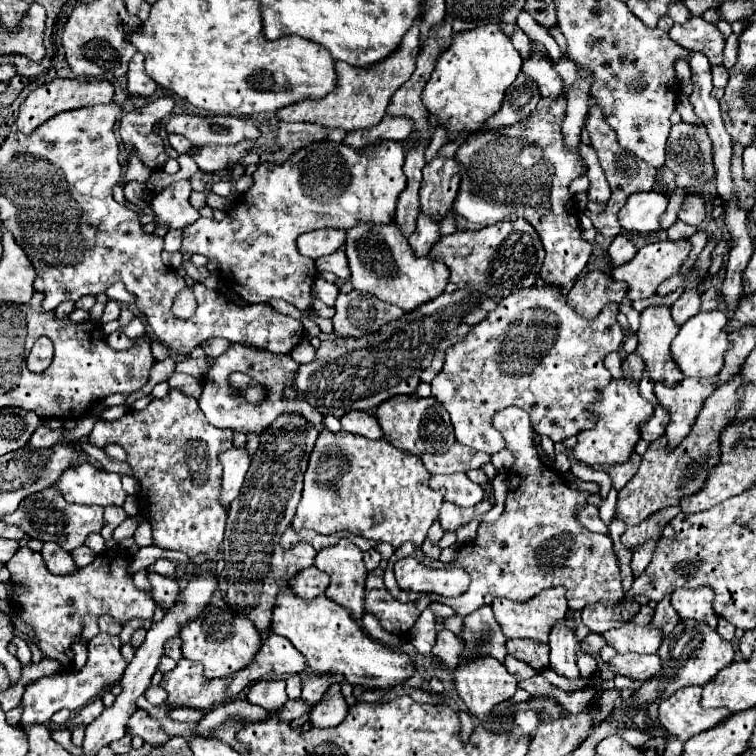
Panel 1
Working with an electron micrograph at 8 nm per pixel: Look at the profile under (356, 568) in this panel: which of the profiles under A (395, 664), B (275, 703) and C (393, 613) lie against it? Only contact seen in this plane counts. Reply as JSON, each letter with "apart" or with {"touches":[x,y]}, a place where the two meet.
{"A":{"touches":[342,606]},"B":"apart","C":{"touches":[364,592]}}

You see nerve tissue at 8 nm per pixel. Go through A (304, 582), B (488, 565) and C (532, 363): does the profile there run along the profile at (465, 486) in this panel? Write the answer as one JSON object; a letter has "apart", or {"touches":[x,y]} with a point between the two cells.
{"A":"apart","B":"apart","C":"apart"}

